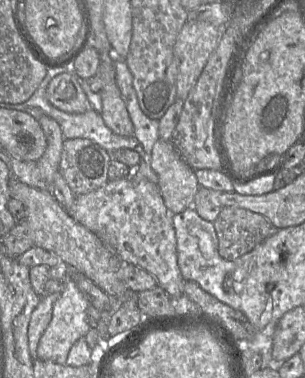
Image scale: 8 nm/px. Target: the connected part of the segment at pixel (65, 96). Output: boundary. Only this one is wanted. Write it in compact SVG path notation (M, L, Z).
M68 72L52 78L46 88L46 98L54 107L67 113L78 114L92 109L77 78Z

